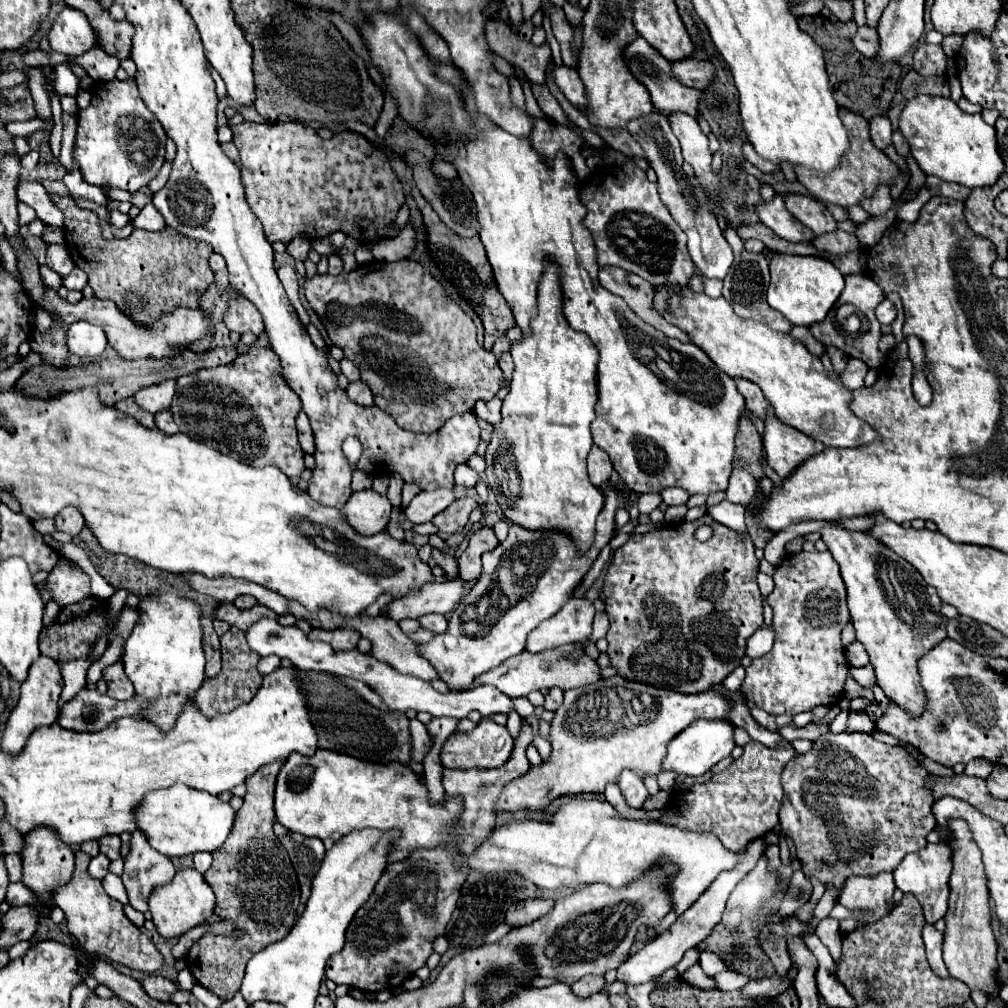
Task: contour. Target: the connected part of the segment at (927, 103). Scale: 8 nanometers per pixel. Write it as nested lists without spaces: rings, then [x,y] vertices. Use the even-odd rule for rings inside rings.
[[[916,96],[908,100],[900,114],[900,130],[922,172],[938,176],[944,182],[984,188],[992,186],[1004,172],[1004,162],[998,154],[996,130],[988,126],[980,114],[962,112],[950,98]]]

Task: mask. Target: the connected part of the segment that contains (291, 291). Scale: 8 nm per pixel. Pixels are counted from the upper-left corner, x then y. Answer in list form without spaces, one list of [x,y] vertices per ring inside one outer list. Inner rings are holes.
[[[290,264],[280,266],[280,268],[278,268],[278,278],[280,278],[282,286],[286,288],[286,294],[288,294],[290,302],[292,302],[292,306],[296,308],[300,320],[302,320],[304,326],[306,326],[310,320],[308,320],[308,314],[306,314],[306,310],[304,310],[300,298],[298,298],[298,280],[296,280],[296,270],[294,270],[294,266],[290,266]]]

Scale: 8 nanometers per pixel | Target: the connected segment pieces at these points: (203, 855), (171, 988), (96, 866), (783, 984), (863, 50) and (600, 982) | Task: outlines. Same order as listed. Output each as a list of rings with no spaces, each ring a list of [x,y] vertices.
[[[200,852],[200,854],[194,854],[194,868],[204,874],[208,870],[208,866],[212,864],[212,856],[208,852]]]
[[[148,976],[142,980],[142,988],[148,992],[150,998],[160,1000],[160,1002],[170,1002],[172,994],[178,990],[178,986],[164,978],[164,976]]]
[[[98,854],[98,856],[94,856],[92,858],[92,862],[90,862],[90,874],[94,876],[94,878],[104,878],[106,874],[108,874],[108,866],[110,866],[110,860],[104,856],[104,854]]]
[[[776,974],[772,978],[764,978],[764,980],[752,980],[750,984],[746,984],[742,988],[742,994],[750,996],[750,998],[758,998],[758,996],[774,998],[774,996],[782,994],[786,988],[790,988],[790,978]]]
[[[868,26],[858,28],[856,36],[852,38],[852,44],[860,54],[864,54],[868,60],[872,60],[872,56],[876,56],[876,52],[880,50],[878,48],[880,40],[876,36],[876,28],[868,28]]]
[[[584,976],[572,984],[572,992],[576,992],[576,996],[590,996],[594,992],[600,992],[604,984],[604,976]]]

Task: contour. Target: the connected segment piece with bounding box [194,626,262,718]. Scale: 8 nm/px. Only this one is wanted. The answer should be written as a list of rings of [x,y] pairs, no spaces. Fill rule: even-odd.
[[[232,626],[220,638],[220,644],[222,644],[222,672],[214,678],[206,678],[202,688],[194,694],[194,704],[200,708],[200,712],[206,718],[230,712],[232,708],[238,708],[240,704],[246,704],[248,700],[252,700],[252,696],[256,694],[256,690],[262,684],[262,676],[256,670],[256,662],[260,660],[260,656],[256,656],[256,652],[252,652],[248,648],[248,644],[244,642],[244,632],[242,630]]]

